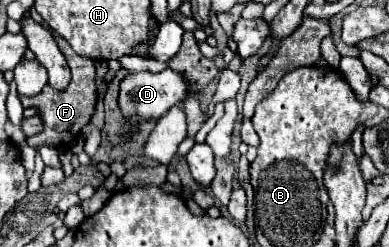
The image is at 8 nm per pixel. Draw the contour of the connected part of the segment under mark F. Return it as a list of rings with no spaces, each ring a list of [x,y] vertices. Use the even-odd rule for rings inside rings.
[[[54,33],[54,39],[58,41],[58,47],[64,53],[64,57],[66,57],[66,61],[68,61],[68,65],[72,69],[72,81],[70,81],[70,85],[64,91],[56,91],[54,87],[46,85],[42,89],[42,93],[38,93],[34,97],[20,97],[20,101],[22,101],[24,107],[36,107],[38,113],[40,113],[40,119],[44,123],[44,131],[28,137],[26,143],[30,147],[34,147],[34,149],[46,145],[50,149],[64,151],[64,149],[72,147],[72,143],[80,135],[82,127],[88,125],[90,117],[94,115],[96,103],[98,103],[98,91],[96,91],[96,83],[94,83],[94,75],[96,75],[94,61],[88,61],[88,57],[78,55],[58,33]]]

